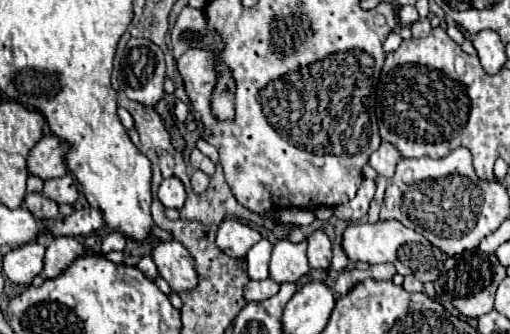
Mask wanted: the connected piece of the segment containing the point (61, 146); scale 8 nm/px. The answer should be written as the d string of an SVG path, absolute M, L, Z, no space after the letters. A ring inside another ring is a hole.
M44 136L30 152L28 156L28 168L30 174L40 176L44 180L50 178L60 178L68 172L66 168L66 154L68 154L70 146L68 142L62 142L58 136Z

